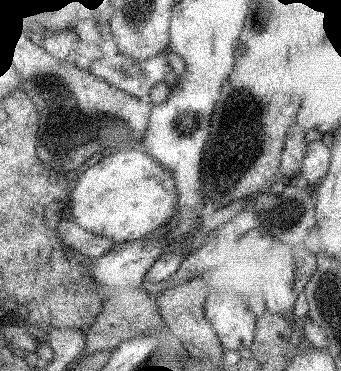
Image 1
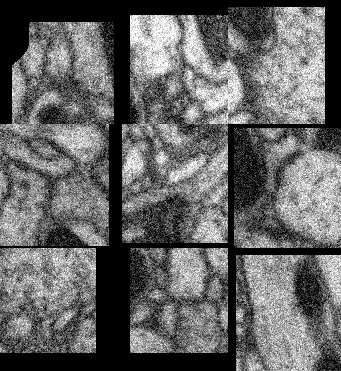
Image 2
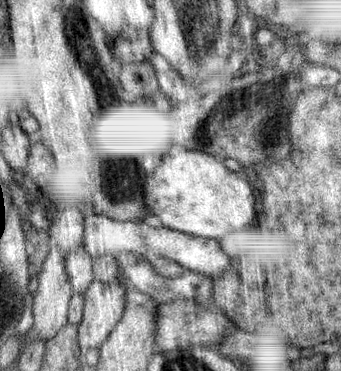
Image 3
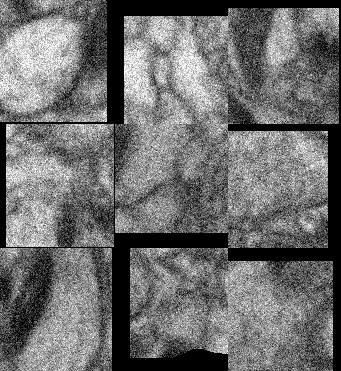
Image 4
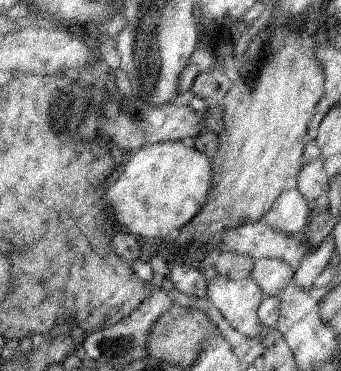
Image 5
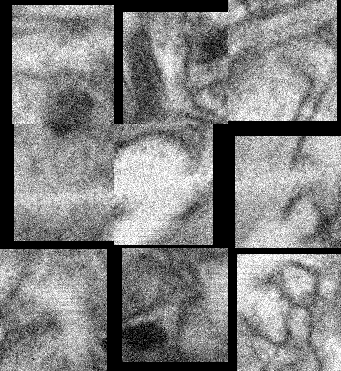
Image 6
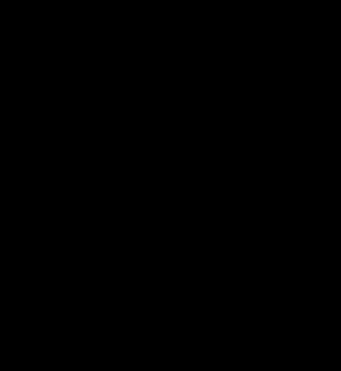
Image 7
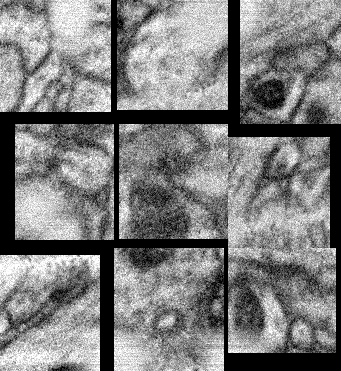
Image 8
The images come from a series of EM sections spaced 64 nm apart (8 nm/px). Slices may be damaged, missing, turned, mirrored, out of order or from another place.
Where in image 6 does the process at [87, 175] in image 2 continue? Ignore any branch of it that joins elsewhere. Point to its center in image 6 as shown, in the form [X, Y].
[214, 324]

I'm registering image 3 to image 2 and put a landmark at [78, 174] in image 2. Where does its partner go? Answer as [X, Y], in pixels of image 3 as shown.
[208, 294]

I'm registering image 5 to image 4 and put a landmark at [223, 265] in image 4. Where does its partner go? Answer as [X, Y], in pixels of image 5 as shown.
[212, 275]

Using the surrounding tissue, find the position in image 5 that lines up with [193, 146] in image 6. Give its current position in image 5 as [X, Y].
[217, 151]

